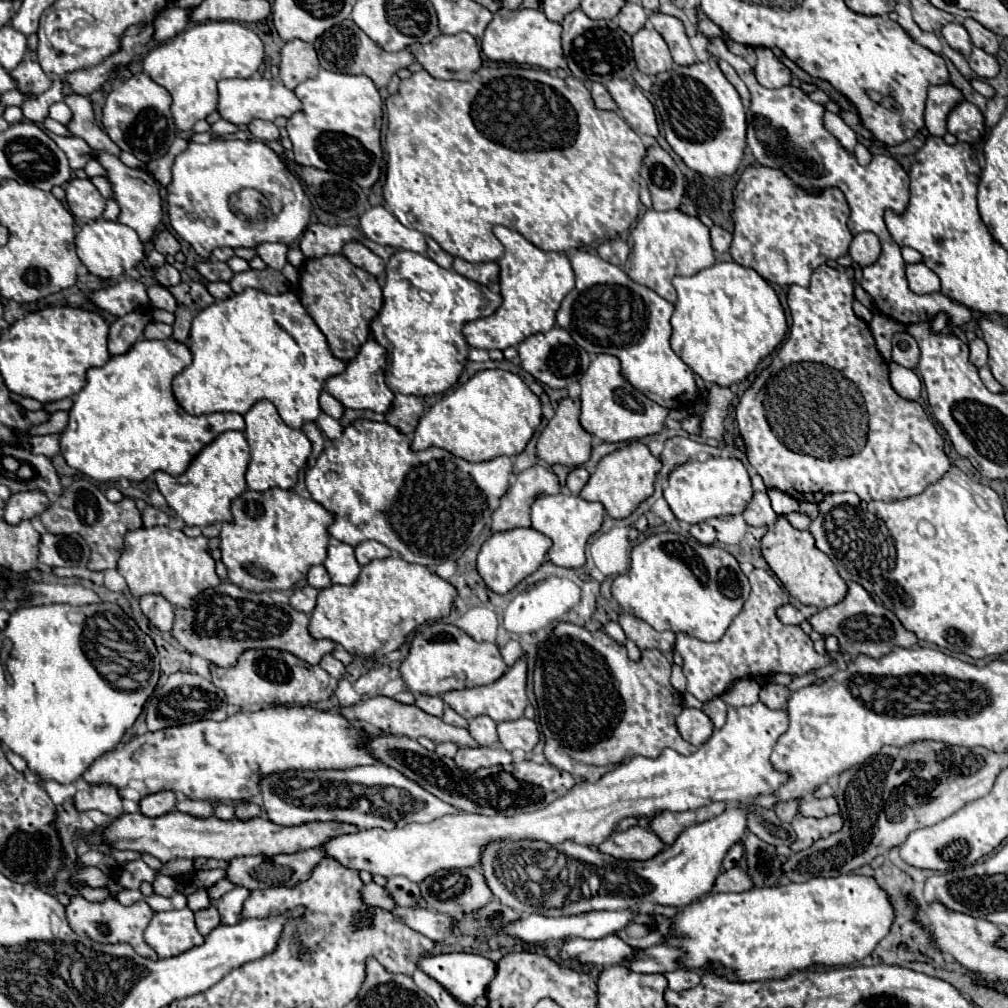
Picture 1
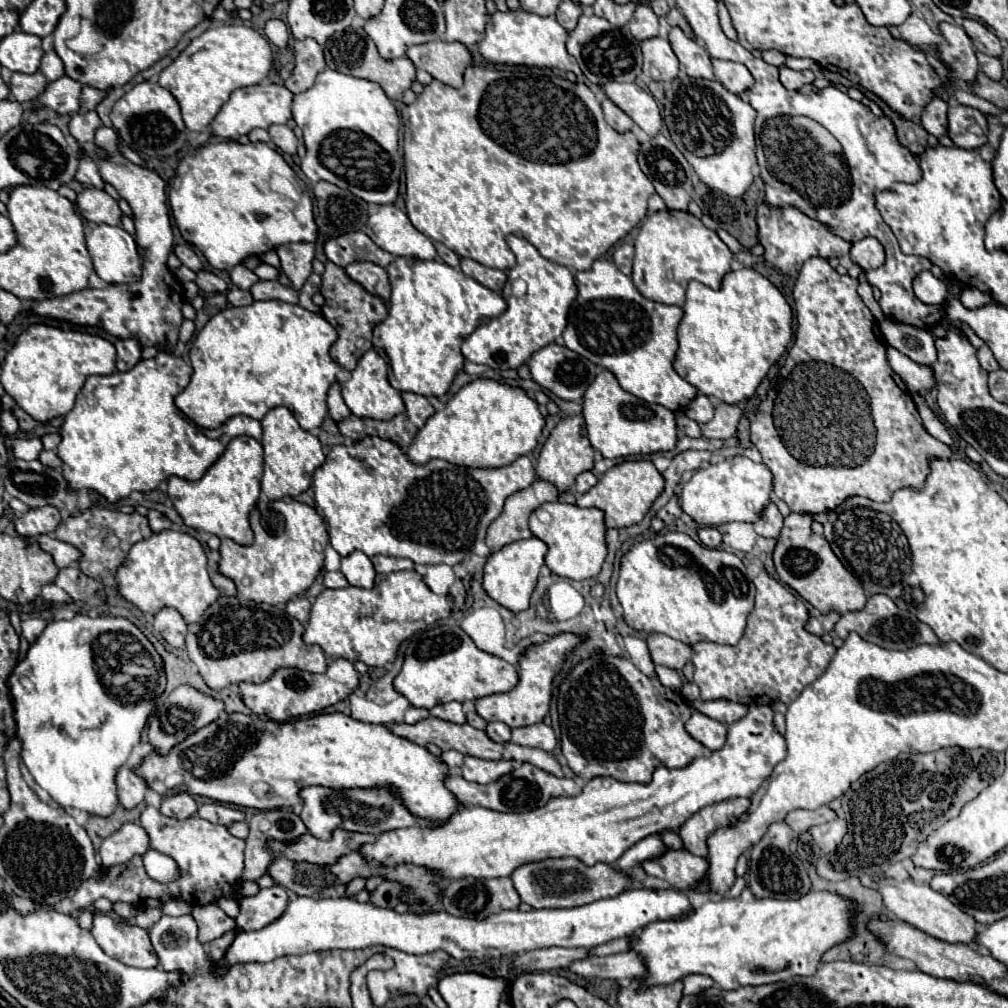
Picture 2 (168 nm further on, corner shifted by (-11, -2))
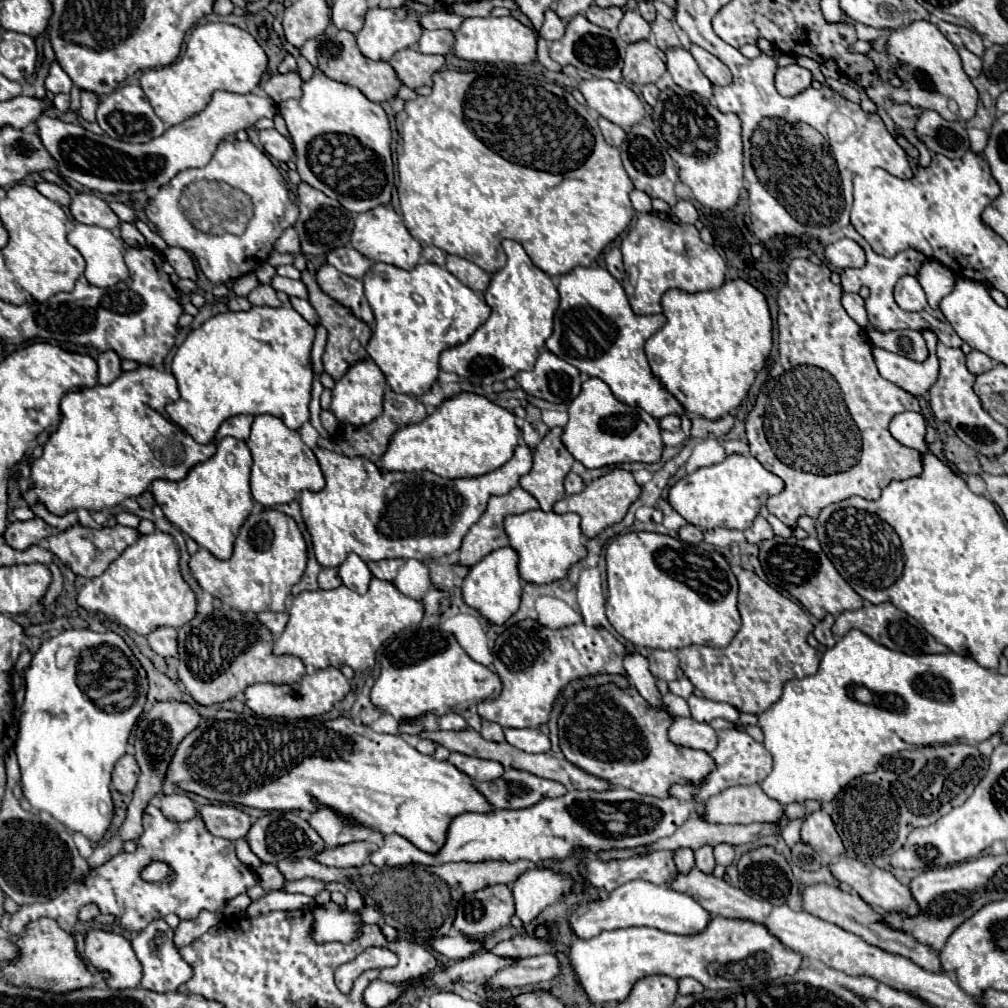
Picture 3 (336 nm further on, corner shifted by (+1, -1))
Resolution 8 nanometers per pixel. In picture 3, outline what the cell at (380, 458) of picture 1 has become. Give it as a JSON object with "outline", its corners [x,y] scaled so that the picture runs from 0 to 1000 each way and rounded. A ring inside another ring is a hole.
{"outline":[[[522,440],[514,442],[510,452],[494,466],[488,466],[478,472],[466,474],[438,474],[427,466],[417,468],[381,468],[371,458],[361,452],[345,454],[341,450],[333,450],[329,446],[312,444],[319,470],[323,474],[323,482],[315,488],[302,486],[298,492],[300,512],[310,530],[310,542],[313,556],[317,562],[335,563],[347,548],[353,548],[361,558],[365,556],[381,556],[381,554],[437,554],[452,548],[458,542],[458,536],[464,524],[480,510],[486,492],[504,490],[514,482],[516,472],[520,472],[528,464],[528,448]]]}

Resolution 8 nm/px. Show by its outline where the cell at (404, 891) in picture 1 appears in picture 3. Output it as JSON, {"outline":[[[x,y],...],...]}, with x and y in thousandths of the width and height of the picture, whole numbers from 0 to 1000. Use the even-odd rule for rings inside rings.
{"outline":[[[345,883],[345,887],[343,887],[343,901],[345,903],[357,903],[357,901],[361,901],[363,897],[361,897],[361,891],[359,891],[359,887],[355,885],[355,883]]]}

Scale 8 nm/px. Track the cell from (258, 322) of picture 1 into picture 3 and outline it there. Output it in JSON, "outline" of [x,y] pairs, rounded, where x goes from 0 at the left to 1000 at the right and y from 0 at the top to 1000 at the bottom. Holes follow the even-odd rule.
{"outline":[[[250,304],[246,310],[222,310],[206,315],[198,325],[185,333],[183,341],[173,351],[171,371],[177,377],[179,395],[165,403],[169,417],[198,440],[210,438],[216,423],[224,415],[236,411],[270,411],[276,413],[286,425],[296,427],[308,415],[306,401],[312,377],[308,347],[312,333],[312,323],[290,304]]]}

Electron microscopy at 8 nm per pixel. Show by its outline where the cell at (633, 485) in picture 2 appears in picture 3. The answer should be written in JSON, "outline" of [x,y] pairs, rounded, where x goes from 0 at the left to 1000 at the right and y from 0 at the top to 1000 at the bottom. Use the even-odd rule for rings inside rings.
{"outline":[[[609,464],[609,466],[601,468],[599,472],[581,480],[575,490],[567,490],[567,492],[562,492],[556,498],[552,498],[550,508],[554,508],[554,510],[560,510],[560,508],[575,510],[575,514],[577,514],[575,522],[577,522],[579,532],[581,534],[591,534],[599,524],[603,524],[611,518],[617,518],[625,500],[635,492],[635,488],[637,488],[637,484],[631,480],[627,468],[617,466],[617,464]]]}

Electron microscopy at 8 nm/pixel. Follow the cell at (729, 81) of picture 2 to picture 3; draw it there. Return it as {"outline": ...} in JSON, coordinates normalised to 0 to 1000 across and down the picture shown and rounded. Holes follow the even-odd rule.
{"outline":[[[687,46],[685,54],[688,56],[688,60],[692,62],[694,69],[698,71],[698,75],[708,83],[708,85],[722,85],[726,81],[726,73],[722,69],[720,63],[716,63],[710,56],[706,56],[704,52],[700,52],[694,46]]]}

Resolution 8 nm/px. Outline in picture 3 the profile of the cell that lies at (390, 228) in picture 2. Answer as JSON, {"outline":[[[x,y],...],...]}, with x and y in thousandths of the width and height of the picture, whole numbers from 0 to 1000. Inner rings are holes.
{"outline":[[[373,204],[353,214],[349,228],[349,244],[371,260],[391,262],[399,268],[409,268],[409,264],[419,258],[419,242],[405,230],[399,214],[393,212],[387,204]]]}

